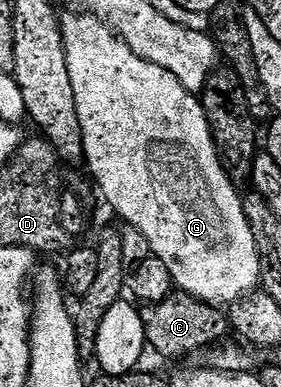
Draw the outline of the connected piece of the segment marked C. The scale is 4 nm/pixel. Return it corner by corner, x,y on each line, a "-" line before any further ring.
179,291
172,292
157,305
145,304
140,309
140,318
147,348
164,357
184,357
187,353
198,352
199,349
207,350
223,342
227,338
224,336
230,333
230,322
217,306
205,305
197,297

